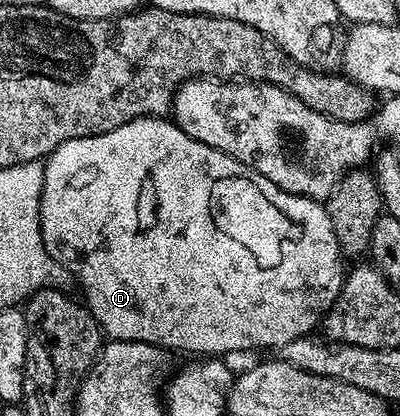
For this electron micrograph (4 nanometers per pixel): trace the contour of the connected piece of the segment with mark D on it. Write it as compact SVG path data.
M130 121L118 125L114 129L110 129L101 135L94 137L84 137L75 139L74 141L66 141L62 145L58 145L58 149L54 149L51 155L47 156L44 163L44 182L42 183L42 197L40 198L40 232L42 233L42 241L46 253L50 253L50 257L54 257L54 261L58 261L70 272L77 284L84 286L83 302L86 304L88 312L96 318L96 324L99 325L101 332L109 340L117 339L118 341L138 341L139 343L153 343L155 347L163 347L169 352L189 351L192 357L228 357L231 351L252 351L255 347L273 347L279 349L304 336L311 336L312 331L317 330L318 324L328 314L328 310L336 303L336 298L340 296L340 291L344 287L344 276L346 274L345 256L340 250L340 242L334 233L334 225L328 216L327 206L323 202L307 199L301 195L290 193L286 189L282 189L278 185L274 185L274 181L270 181L266 177L262 177L262 173L253 171L248 168L245 163L239 163L234 157L228 156L218 148L198 141L194 137L190 137L181 127L177 127L173 123L167 121Z

